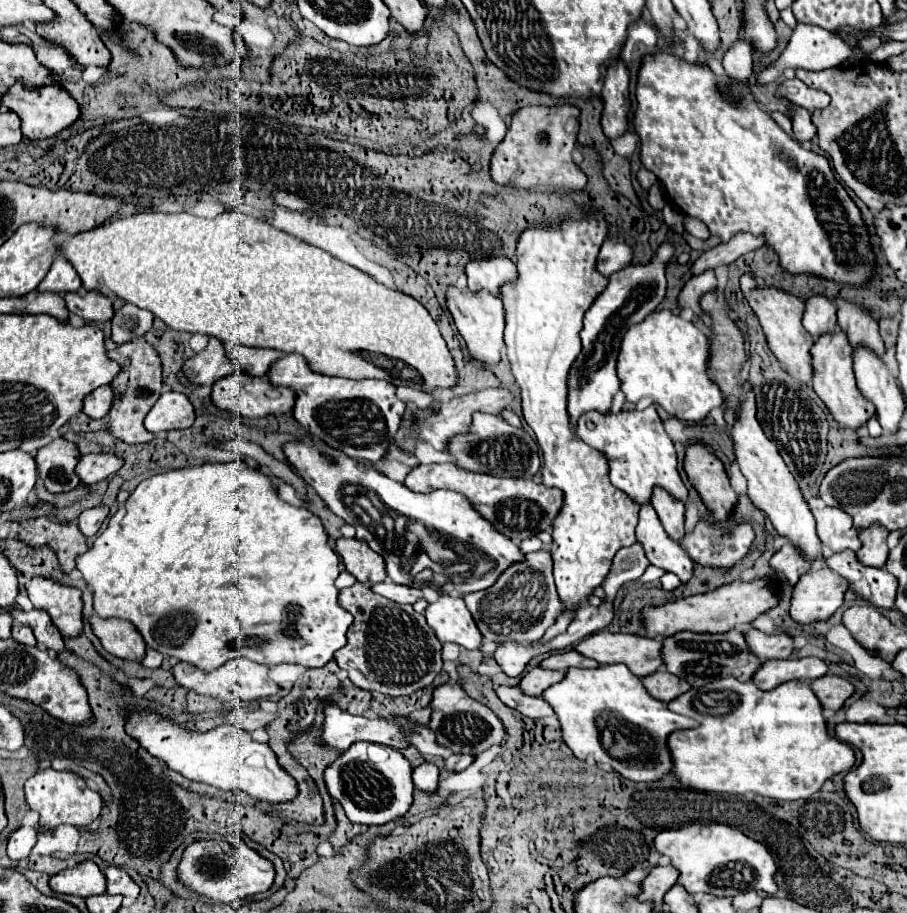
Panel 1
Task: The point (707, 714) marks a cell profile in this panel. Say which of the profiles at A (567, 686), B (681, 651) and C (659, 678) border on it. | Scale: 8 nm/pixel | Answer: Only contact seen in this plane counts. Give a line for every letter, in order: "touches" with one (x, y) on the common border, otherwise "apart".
A: touches (670, 750)
B: touches (743, 681)
C: touches (679, 695)

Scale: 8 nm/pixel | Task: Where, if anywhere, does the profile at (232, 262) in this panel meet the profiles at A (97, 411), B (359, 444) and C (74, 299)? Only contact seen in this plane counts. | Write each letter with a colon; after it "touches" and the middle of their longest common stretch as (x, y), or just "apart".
A: apart
B: touches (339, 375)
C: touches (90, 289)

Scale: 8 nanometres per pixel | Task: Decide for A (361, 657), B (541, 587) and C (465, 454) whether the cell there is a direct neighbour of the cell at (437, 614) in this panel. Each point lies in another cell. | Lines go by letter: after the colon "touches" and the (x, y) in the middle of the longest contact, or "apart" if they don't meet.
A: touches (431, 629)
B: touches (473, 619)
C: apart

